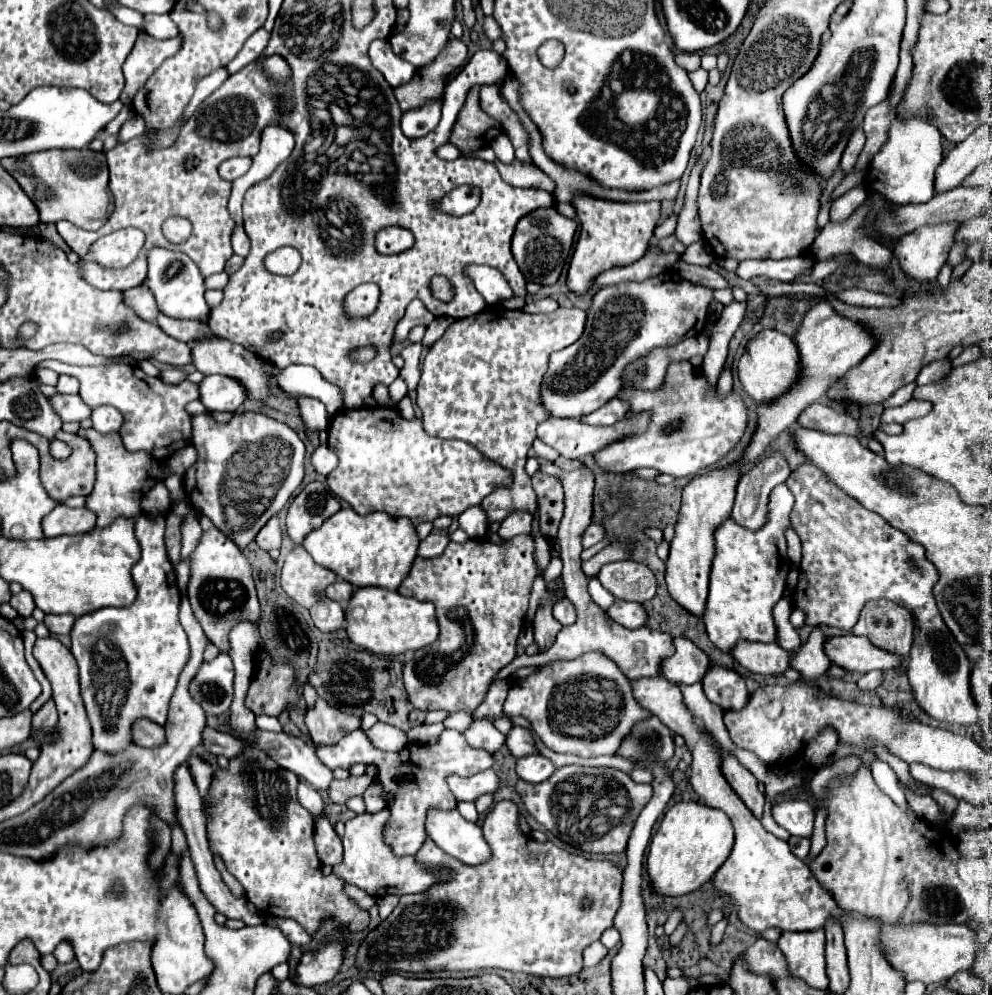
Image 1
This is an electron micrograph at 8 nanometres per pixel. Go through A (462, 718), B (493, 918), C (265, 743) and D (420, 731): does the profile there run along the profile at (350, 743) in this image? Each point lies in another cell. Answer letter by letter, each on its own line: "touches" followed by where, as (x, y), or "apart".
A: touches (454, 729)
B: touches (421, 846)
C: touches (322, 761)
D: touches (418, 743)

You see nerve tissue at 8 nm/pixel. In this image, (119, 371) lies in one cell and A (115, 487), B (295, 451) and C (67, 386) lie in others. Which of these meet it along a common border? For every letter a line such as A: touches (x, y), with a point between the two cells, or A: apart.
A: touches (137, 450)
B: touches (191, 430)
C: touches (73, 377)

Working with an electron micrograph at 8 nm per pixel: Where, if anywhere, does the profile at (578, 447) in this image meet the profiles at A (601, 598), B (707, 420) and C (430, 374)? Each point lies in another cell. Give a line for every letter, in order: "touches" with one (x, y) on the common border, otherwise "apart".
A: apart
B: touches (633, 434)
C: touches (538, 425)

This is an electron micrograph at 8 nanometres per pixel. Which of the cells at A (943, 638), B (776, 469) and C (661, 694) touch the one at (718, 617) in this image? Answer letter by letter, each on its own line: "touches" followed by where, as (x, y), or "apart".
A: touches (793, 504)
B: touches (768, 513)
C: apart

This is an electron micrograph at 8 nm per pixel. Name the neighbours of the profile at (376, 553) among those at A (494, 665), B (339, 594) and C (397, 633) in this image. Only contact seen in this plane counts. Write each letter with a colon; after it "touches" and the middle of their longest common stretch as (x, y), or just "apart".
A: touches (407, 574)
B: touches (347, 581)
C: touches (376, 586)

